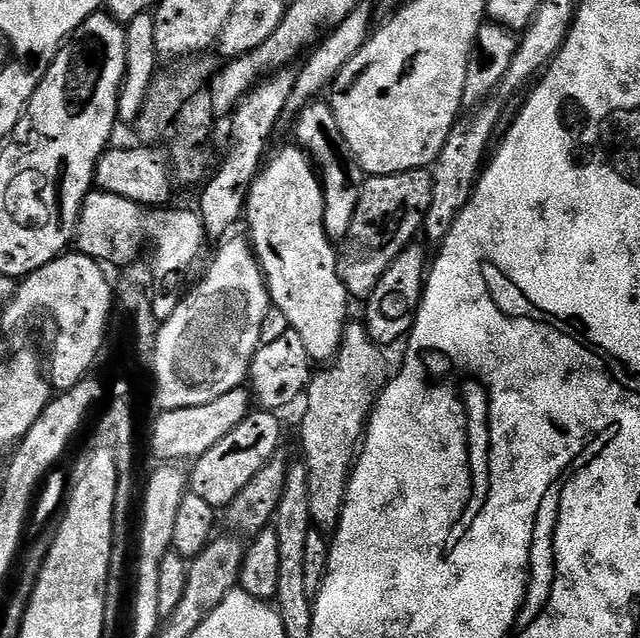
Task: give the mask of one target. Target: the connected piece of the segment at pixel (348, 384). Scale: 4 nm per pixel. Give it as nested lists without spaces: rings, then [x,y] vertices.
[[[347,321],[346,335],[342,337],[342,349],[334,357],[333,362],[313,375],[305,394],[308,396],[308,412],[300,427],[302,433],[302,450],[306,471],[308,472],[308,500],[312,507],[312,520],[314,529],[323,532],[337,530],[342,519],[342,509],[346,503],[346,489],[350,483],[350,472],[354,469],[354,463],[360,453],[360,447],[364,441],[366,423],[374,406],[378,403],[378,397],[382,395],[382,389],[386,387],[388,373],[386,374],[386,358],[383,347],[376,345],[365,325],[361,321]]]

